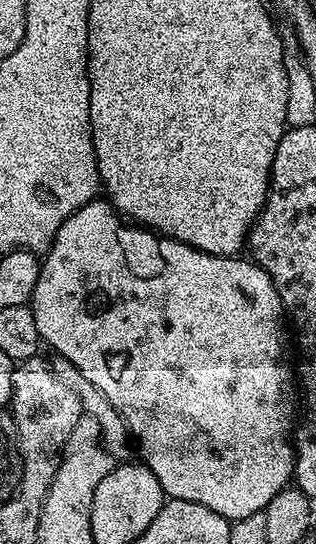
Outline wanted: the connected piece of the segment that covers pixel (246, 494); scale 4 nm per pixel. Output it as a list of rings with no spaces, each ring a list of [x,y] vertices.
[[[95,198],[91,202],[87,202],[79,210],[75,210],[75,214],[71,214],[71,218],[67,218],[63,222],[63,226],[59,226],[59,230],[53,236],[53,244],[49,247],[49,251],[44,253],[41,260],[41,273],[39,274],[39,282],[35,282],[35,294],[31,301],[33,317],[35,318],[35,326],[39,330],[42,341],[46,345],[57,351],[56,355],[62,360],[71,362],[79,370],[79,374],[83,374],[83,378],[87,378],[87,382],[91,382],[91,386],[95,386],[95,390],[103,390],[103,394],[107,397],[107,402],[111,402],[111,406],[115,406],[115,410],[119,410],[119,414],[123,418],[123,422],[129,428],[130,437],[135,441],[136,451],[141,452],[140,459],[146,468],[151,470],[151,474],[155,474],[155,478],[159,478],[159,486],[163,486],[166,497],[170,500],[186,500],[187,502],[199,502],[199,506],[207,506],[207,510],[215,510],[215,514],[219,514],[227,521],[238,520],[239,518],[247,518],[247,514],[255,514],[263,512],[266,506],[271,502],[271,498],[275,498],[275,494],[279,494],[279,490],[283,490],[294,479],[293,462],[295,459],[295,448],[291,441],[295,436],[295,419],[293,415],[299,412],[299,388],[295,383],[295,368],[289,365],[289,348],[285,345],[285,324],[287,328],[287,320],[283,315],[281,299],[275,290],[275,282],[271,282],[271,278],[260,268],[258,264],[253,263],[252,259],[244,258],[241,260],[237,256],[216,256],[215,254],[207,254],[203,250],[195,250],[191,246],[187,246],[178,240],[172,240],[170,236],[160,235],[148,228],[134,226],[129,222],[122,222],[119,219],[119,213],[108,199]]]

